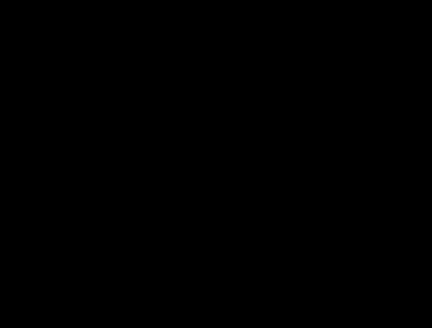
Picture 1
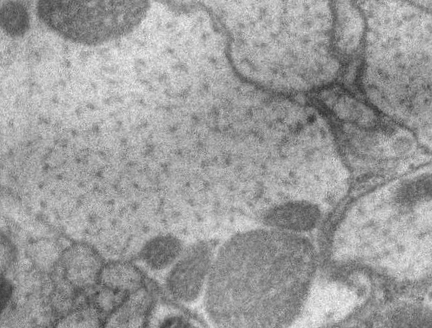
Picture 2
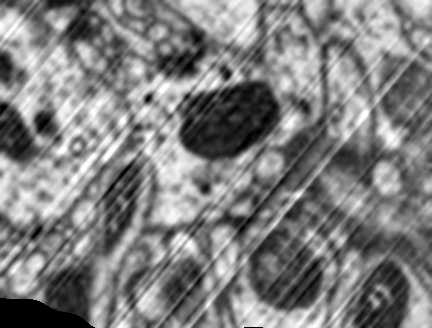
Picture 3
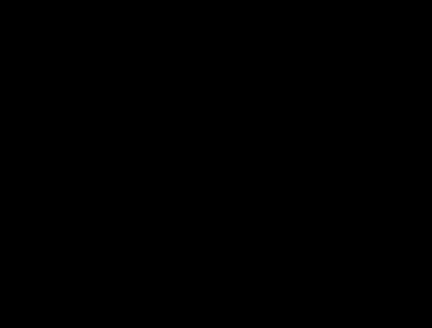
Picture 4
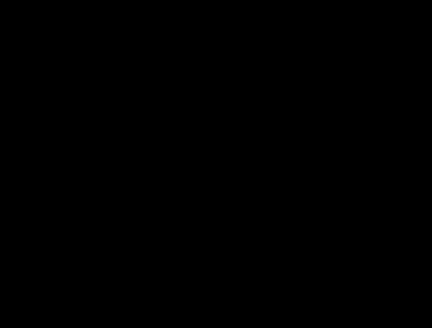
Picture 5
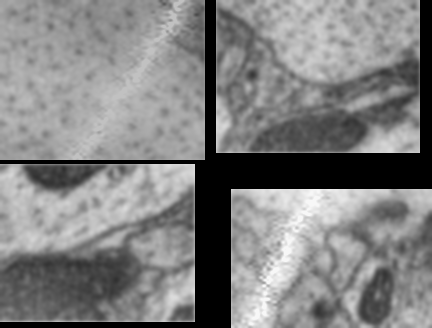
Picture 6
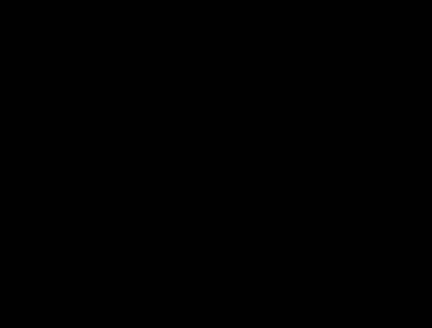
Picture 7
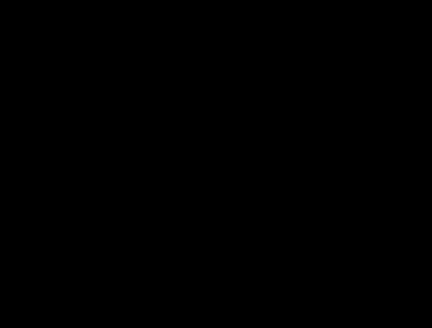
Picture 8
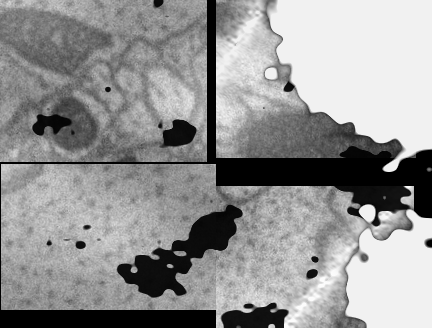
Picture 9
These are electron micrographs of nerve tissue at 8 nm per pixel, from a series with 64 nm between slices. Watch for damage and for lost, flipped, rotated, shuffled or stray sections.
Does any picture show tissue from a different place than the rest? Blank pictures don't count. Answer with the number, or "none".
3

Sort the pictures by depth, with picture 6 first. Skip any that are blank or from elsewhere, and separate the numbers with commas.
6, 9, 2

